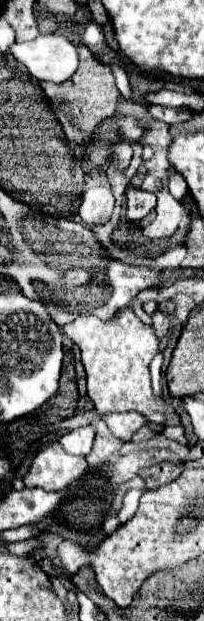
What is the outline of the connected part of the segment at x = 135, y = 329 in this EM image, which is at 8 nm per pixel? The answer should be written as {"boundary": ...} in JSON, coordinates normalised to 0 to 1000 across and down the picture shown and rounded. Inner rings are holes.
{"boundary":[[[637,498],[559,507],[539,517],[490,517],[451,507],[402,507],[373,517],[333,520],[304,527],[324,543],[343,543],[402,565],[402,585],[422,594],[422,610],[431,610],[431,639],[461,646],[461,655],[490,668],[539,668],[539,665],[618,665],[618,662],[676,662],[725,671],[735,681],[765,684],[814,684],[824,668],[853,665],[853,655],[824,652],[804,643],[745,636],[735,623],[735,581],[755,578],[755,530],[706,523]]]}

